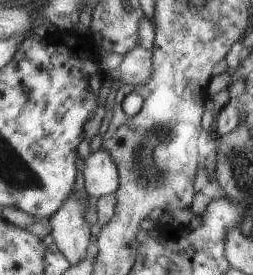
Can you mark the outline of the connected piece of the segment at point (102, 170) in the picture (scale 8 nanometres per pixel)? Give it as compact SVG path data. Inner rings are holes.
M101 147L91 150L83 165L84 189L88 195L99 198L115 192L118 187L117 169L107 151Z

